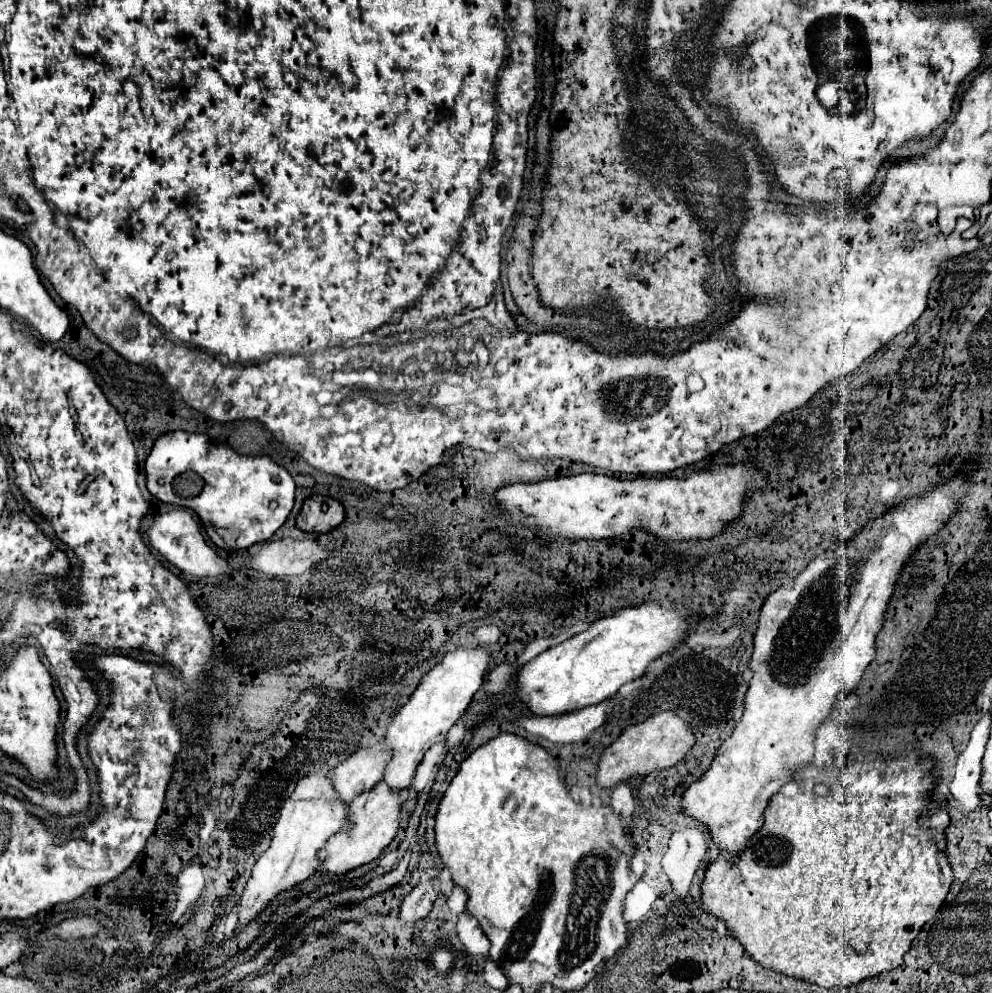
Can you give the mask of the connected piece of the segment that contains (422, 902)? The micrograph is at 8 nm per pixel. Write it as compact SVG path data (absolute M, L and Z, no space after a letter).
M430 881L420 883L420 885L414 887L412 893L402 901L400 919L406 921L406 923L424 919L424 917L430 913L432 903L436 901L436 897L438 897L438 891L436 891L434 885L430 885Z

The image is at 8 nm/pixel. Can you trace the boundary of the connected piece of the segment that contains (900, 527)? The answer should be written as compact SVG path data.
M960 473L956 479L940 483L930 493L918 499L908 499L904 505L870 521L860 535L844 545L846 559L828 557L828 551L820 553L794 579L794 587L780 587L766 599L758 619L758 631L754 635L754 655L750 661L754 677L750 679L750 689L746 693L744 715L728 743L724 743L716 753L716 759L704 777L692 783L682 797L684 815L708 827L718 853L726 859L734 861L746 847L748 839L760 831L768 799L784 783L792 781L796 771L802 771L812 763L814 731L828 717L838 695L854 689L868 663L876 657L874 637L876 631L880 631L884 607L888 607L888 599L892 597L896 575L900 575L904 559L910 551L916 551L920 539L926 539L944 527L944 519L952 515L960 495L964 495L968 487L970 483L964 483L964 473Z

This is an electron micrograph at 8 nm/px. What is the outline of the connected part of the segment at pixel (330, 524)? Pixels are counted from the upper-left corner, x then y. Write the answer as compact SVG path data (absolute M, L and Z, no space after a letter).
M312 495L296 517L296 527L306 533L328 533L344 521L344 507L332 497Z

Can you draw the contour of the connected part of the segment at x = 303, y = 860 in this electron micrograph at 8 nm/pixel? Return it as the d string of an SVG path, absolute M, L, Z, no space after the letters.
M320 767L316 769L316 775L308 775L298 781L294 793L286 799L280 817L274 825L274 835L270 847L262 853L262 857L252 867L252 877L248 879L244 893L238 901L238 925L234 929L234 935L238 935L248 923L256 921L258 915L270 905L270 901L304 879L308 879L320 861L316 859L316 853L324 843L334 835L336 831L348 827L346 821L348 805L338 803L336 791L328 779L328 769Z

